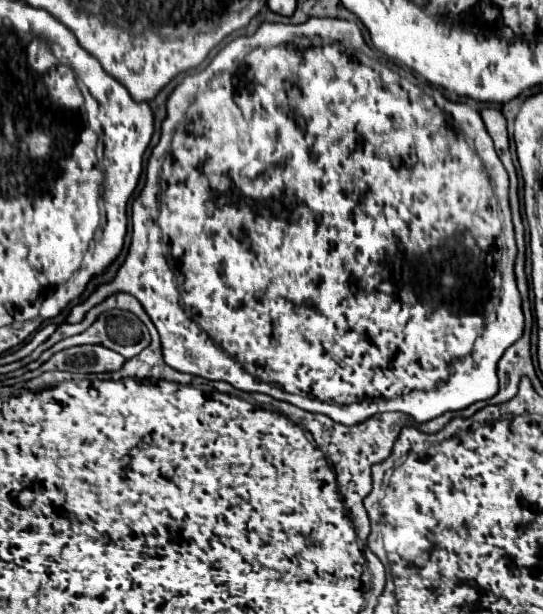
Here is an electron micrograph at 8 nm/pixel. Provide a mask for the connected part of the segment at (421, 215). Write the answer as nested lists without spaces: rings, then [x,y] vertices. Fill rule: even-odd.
[[[311,17],[301,25],[262,23],[254,35],[238,37],[228,43],[212,59],[210,67],[206,67],[206,79],[204,71],[200,77],[186,77],[167,100],[167,116],[161,125],[160,140],[148,160],[144,189],[132,203],[132,241],[128,255],[114,279],[98,285],[82,303],[74,305],[66,321],[82,321],[86,311],[116,291],[130,293],[142,303],[156,325],[164,361],[172,369],[204,379],[226,381],[240,391],[266,393],[310,413],[328,415],[342,425],[358,425],[384,411],[398,411],[424,423],[446,411],[460,411],[480,399],[494,397],[498,391],[496,365],[504,351],[524,333],[522,299],[514,277],[516,243],[510,217],[508,173],[494,151],[494,143],[486,133],[479,111],[466,103],[452,103],[438,93],[438,103],[446,109],[442,111],[434,99],[410,79],[398,75],[378,59],[368,57],[364,53],[366,43],[362,41],[358,25],[343,19]],[[476,339],[478,355],[474,353]],[[462,357],[468,357],[468,361],[464,363]]]

